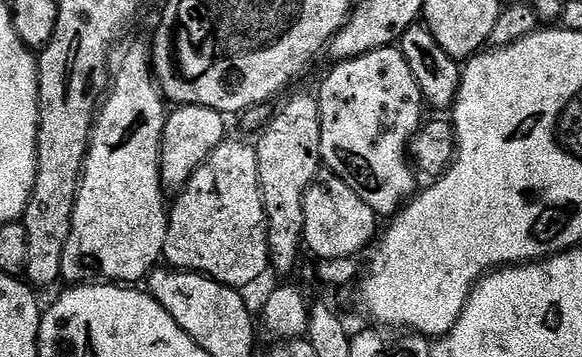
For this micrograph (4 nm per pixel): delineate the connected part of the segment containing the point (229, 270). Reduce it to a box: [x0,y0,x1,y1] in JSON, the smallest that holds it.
[164,138,271,290]

